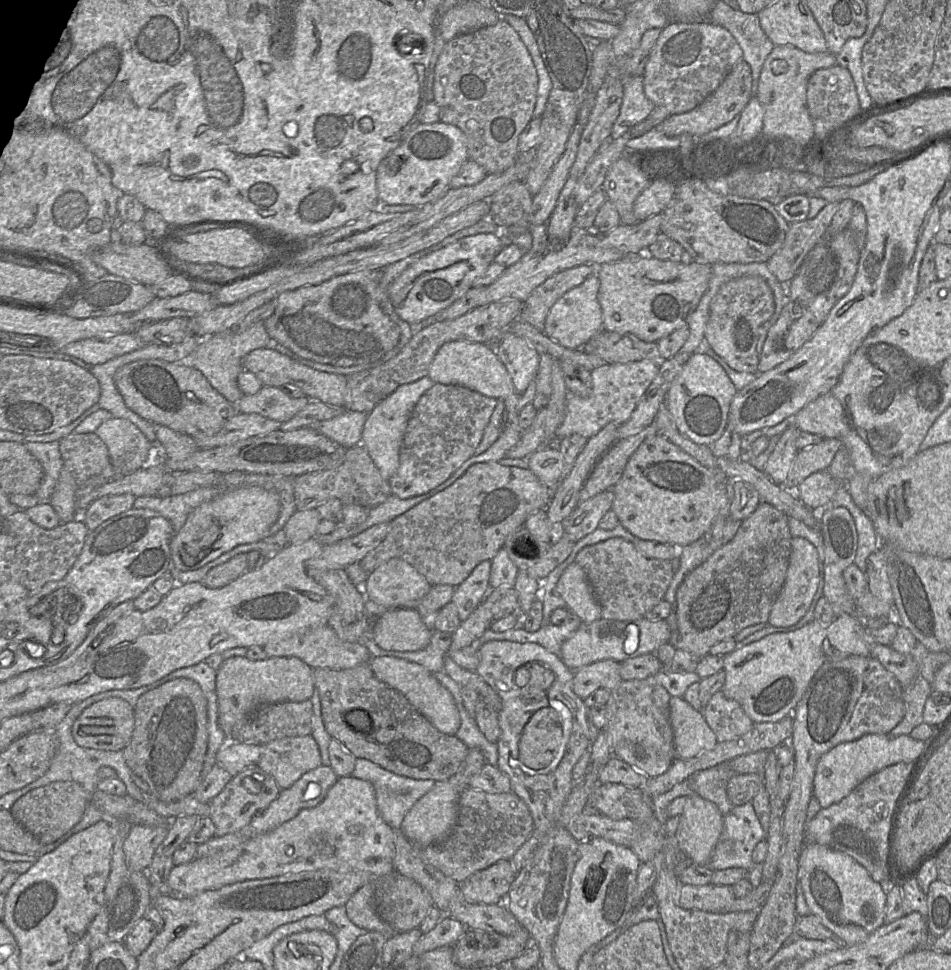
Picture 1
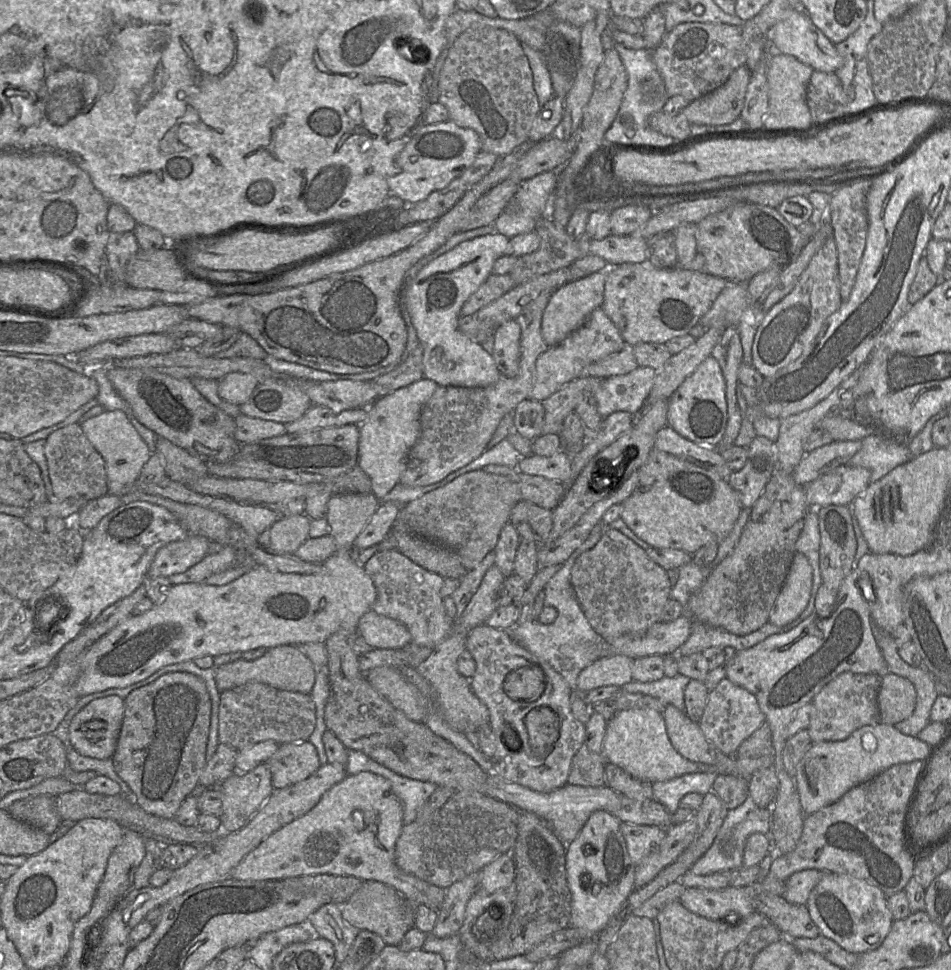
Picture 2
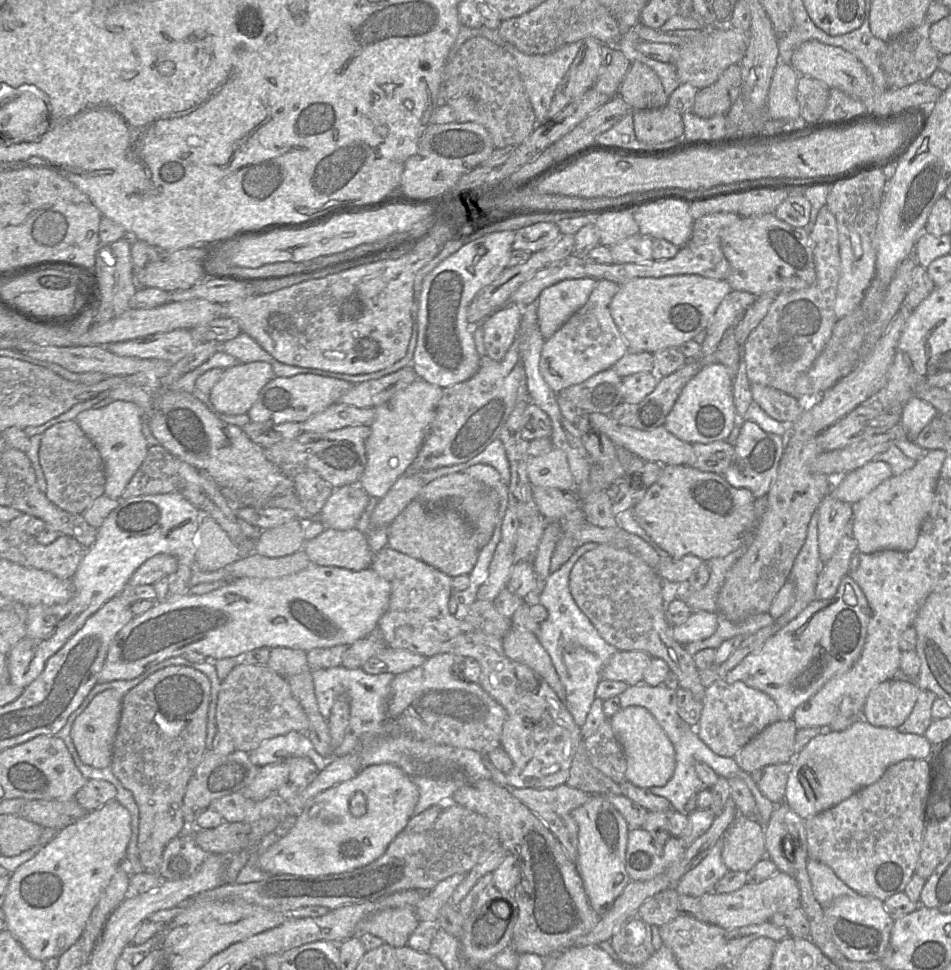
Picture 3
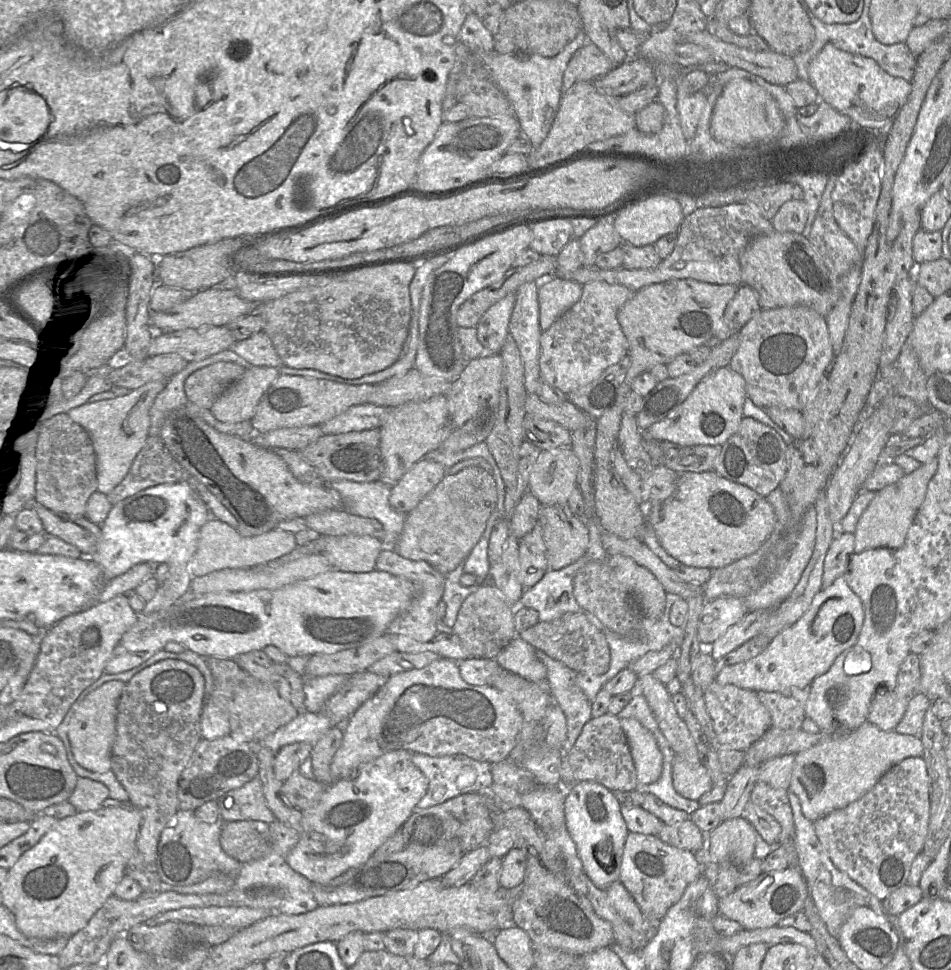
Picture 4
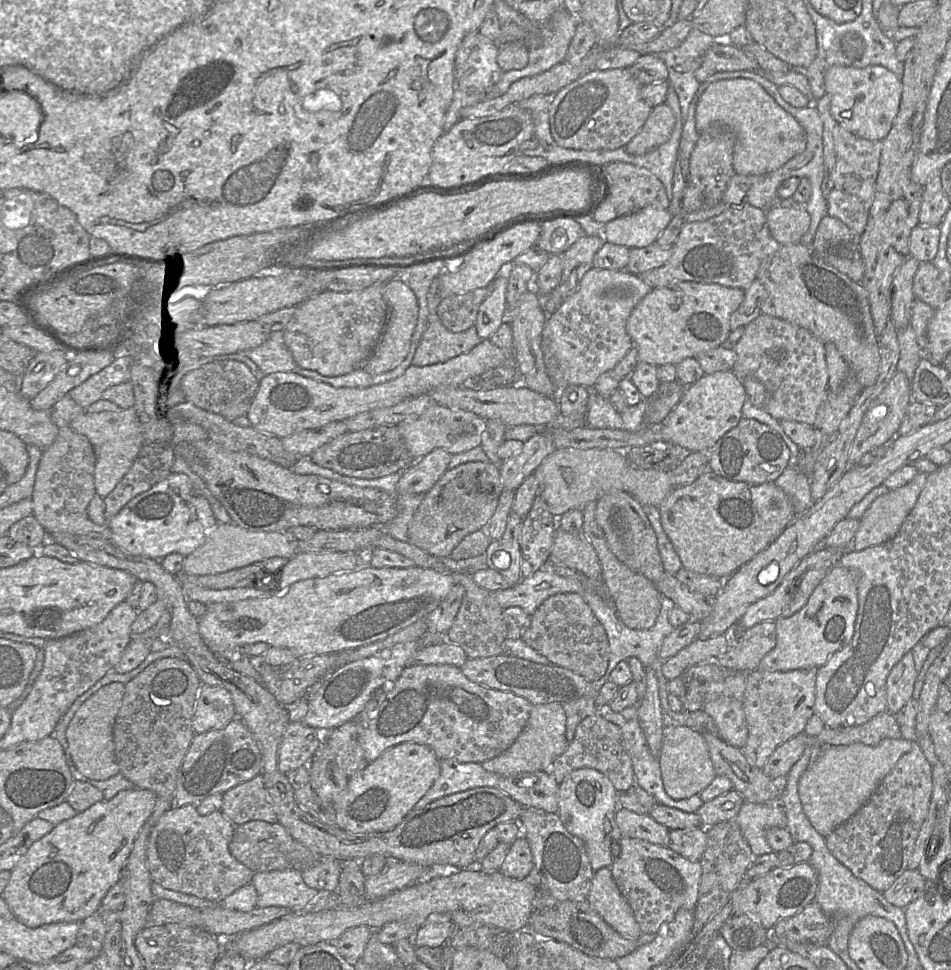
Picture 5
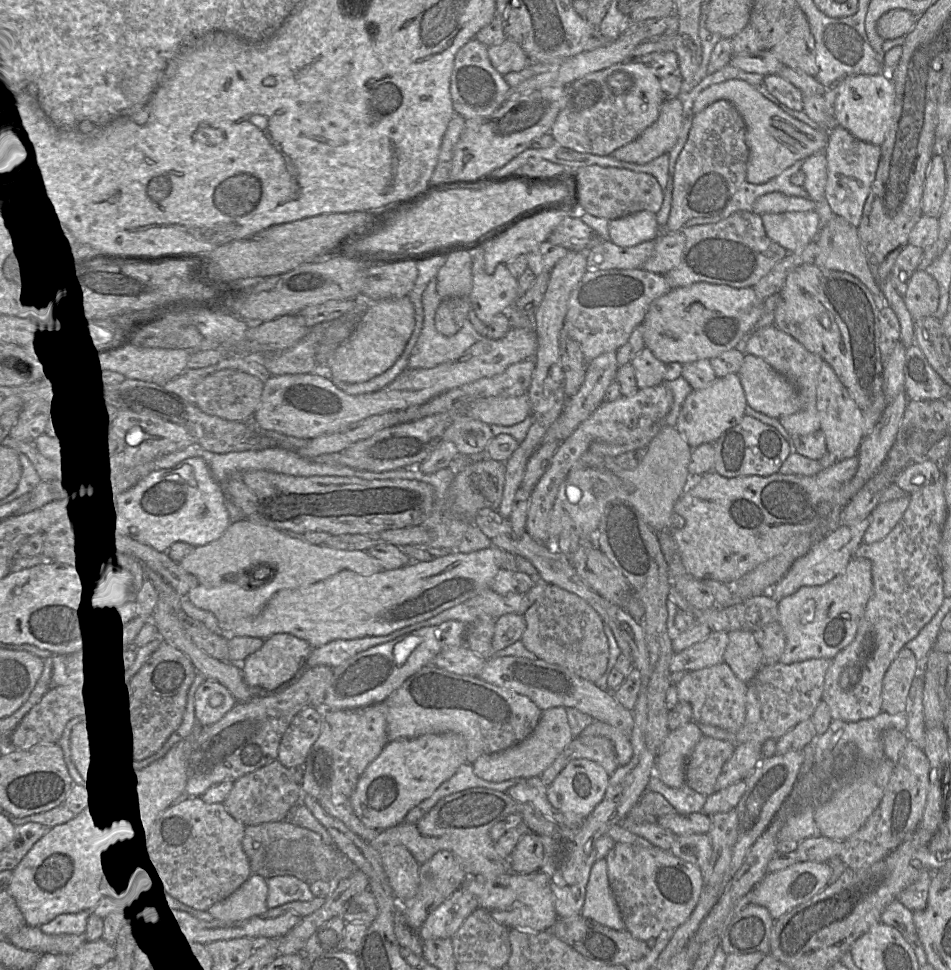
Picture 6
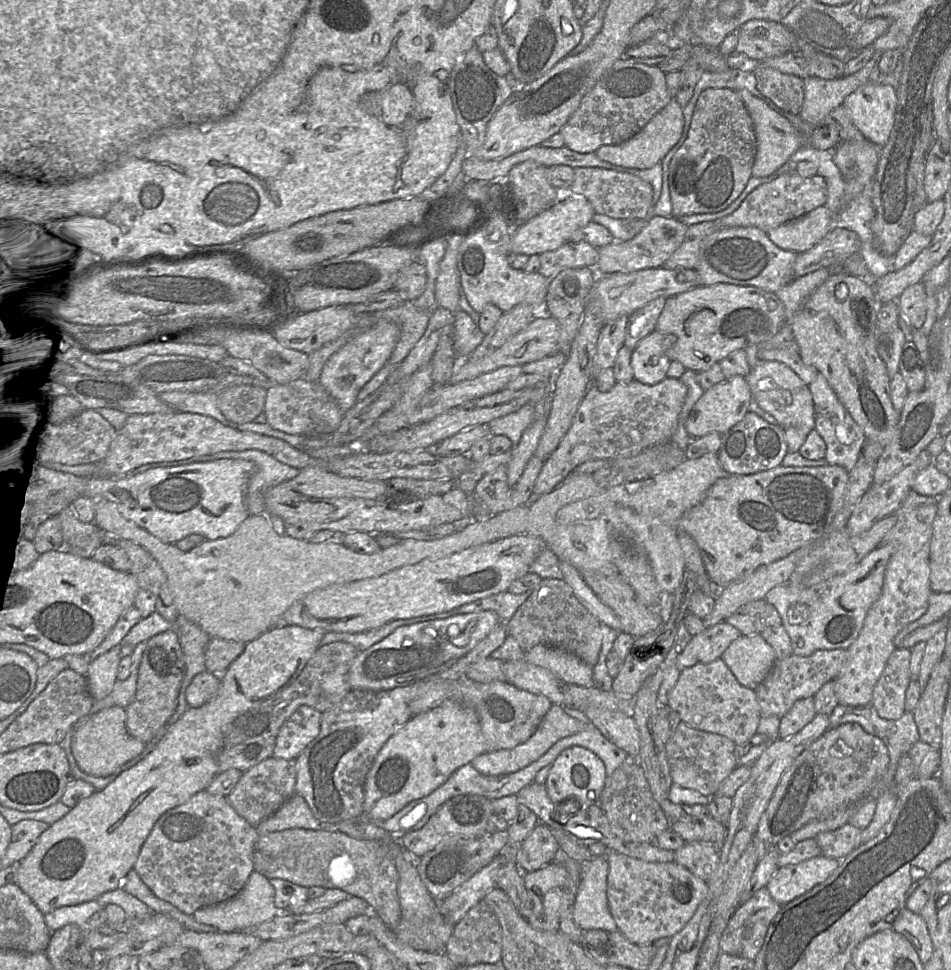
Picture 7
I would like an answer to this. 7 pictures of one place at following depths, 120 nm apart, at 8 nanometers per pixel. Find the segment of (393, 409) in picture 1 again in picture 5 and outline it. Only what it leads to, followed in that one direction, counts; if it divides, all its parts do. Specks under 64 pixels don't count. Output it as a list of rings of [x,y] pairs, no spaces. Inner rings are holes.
[[[436,404],[421,415],[396,426],[406,449],[414,461],[417,461],[437,448],[445,449],[453,455],[480,446],[487,421],[472,412]]]

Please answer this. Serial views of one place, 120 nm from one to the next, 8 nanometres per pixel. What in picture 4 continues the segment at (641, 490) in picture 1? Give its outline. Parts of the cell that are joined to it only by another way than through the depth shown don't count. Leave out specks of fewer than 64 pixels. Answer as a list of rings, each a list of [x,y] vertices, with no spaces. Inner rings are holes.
[[[714,470],[685,472],[669,487],[653,490],[647,523],[653,528],[661,546],[682,565],[714,570],[757,551],[774,530],[776,515],[764,496],[745,485],[718,475]]]

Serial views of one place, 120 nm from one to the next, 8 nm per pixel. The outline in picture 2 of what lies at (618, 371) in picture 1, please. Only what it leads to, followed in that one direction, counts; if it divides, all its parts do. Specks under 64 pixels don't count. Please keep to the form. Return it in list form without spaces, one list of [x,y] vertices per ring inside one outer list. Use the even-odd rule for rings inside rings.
[[[638,366],[627,374],[602,378],[594,396],[599,414],[603,418],[616,411],[634,415],[647,400],[655,376],[653,368]]]

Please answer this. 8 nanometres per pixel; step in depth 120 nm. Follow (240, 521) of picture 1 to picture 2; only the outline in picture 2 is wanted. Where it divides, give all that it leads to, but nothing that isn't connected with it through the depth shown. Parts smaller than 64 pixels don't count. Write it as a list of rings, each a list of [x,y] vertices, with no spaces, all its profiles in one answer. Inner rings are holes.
[[[189,534],[160,548],[151,562],[147,578],[169,577],[185,572],[212,553],[212,542],[205,536]]]

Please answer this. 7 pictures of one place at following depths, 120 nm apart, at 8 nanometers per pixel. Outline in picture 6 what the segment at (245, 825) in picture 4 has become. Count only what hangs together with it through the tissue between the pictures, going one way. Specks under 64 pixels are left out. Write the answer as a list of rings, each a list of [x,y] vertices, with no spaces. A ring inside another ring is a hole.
[[[289,821],[246,826],[242,847],[248,857],[251,872],[265,879],[275,876],[294,876],[308,884],[317,880],[331,883],[349,878],[356,865],[333,844],[326,844],[317,833]]]

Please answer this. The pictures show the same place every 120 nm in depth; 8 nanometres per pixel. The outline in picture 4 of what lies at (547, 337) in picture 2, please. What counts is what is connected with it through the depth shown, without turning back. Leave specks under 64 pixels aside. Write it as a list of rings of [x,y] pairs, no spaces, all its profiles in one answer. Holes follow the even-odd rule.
[[[553,275],[540,282],[538,287],[538,303],[540,327],[545,331],[582,295],[582,284]]]

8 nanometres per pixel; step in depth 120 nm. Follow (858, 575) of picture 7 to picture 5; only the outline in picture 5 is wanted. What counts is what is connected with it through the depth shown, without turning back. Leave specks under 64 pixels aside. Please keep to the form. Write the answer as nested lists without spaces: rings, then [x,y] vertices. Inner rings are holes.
[[[841,565],[833,566],[815,587],[807,603],[795,614],[775,620],[776,644],[760,661],[758,669],[764,671],[790,671],[819,668],[842,647],[847,645],[855,632],[858,612],[858,572]]]

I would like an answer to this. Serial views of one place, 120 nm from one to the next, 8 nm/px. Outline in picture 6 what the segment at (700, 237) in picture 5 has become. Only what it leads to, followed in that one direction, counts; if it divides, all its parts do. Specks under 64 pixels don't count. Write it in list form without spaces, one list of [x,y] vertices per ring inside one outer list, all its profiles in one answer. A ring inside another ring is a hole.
[[[738,211],[717,223],[684,227],[685,246],[678,266],[664,277],[671,289],[696,282],[753,287],[788,251],[766,234],[761,215]]]

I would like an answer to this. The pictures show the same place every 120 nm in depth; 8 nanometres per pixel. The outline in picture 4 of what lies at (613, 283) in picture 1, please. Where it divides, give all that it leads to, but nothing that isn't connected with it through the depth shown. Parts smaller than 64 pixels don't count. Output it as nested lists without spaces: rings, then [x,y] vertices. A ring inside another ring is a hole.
[[[691,278],[650,284],[634,292],[617,311],[617,319],[629,343],[630,366],[615,404],[596,420],[595,465],[613,464],[613,449],[633,379],[656,364],[667,364],[680,354],[714,337],[724,310],[739,286],[711,284]]]

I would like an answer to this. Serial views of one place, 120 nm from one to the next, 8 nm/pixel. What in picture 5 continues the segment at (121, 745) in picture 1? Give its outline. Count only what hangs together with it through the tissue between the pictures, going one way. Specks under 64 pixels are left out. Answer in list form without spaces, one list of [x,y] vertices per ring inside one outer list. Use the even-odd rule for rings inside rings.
[[[123,683],[105,685],[82,704],[66,730],[72,761],[81,774],[89,779],[103,781],[120,773],[115,755],[114,723],[124,694]]]

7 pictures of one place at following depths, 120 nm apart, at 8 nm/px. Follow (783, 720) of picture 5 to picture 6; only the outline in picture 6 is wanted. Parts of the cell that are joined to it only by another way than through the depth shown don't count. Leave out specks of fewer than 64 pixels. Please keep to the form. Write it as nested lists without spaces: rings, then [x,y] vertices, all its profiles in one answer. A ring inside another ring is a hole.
[[[815,658],[792,664],[777,662],[763,665],[747,684],[746,716],[743,726],[735,734],[736,743],[762,744],[767,739],[778,740],[798,723],[810,719],[822,700],[830,664],[829,659]]]

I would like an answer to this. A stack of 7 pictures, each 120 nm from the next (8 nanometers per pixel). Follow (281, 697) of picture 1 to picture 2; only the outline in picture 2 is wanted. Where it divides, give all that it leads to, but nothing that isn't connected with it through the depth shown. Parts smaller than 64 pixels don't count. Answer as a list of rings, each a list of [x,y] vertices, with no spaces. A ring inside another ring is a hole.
[[[296,645],[276,646],[268,649],[262,657],[256,660],[246,661],[241,658],[214,669],[216,686],[220,693],[255,681],[280,690],[310,694],[316,678],[313,663]]]

